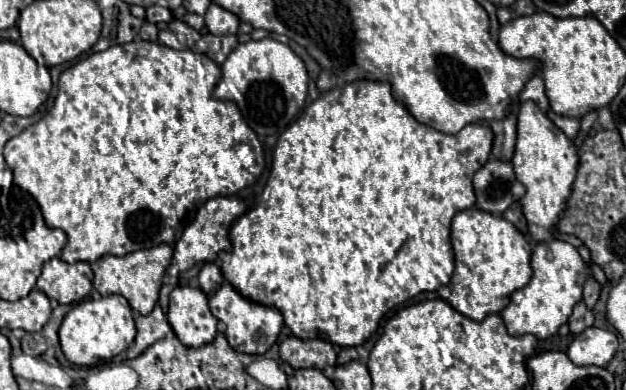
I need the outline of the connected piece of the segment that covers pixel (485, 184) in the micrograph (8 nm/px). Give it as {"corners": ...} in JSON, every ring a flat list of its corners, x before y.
{"corners":[[489,158,487,164,475,172,473,188,477,196,475,206,491,214,503,214,511,202,525,194,523,184,515,178,513,166,495,158]]}

